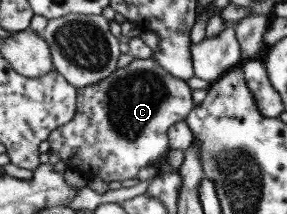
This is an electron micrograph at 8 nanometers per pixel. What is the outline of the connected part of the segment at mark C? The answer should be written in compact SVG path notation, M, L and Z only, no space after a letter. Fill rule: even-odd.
M152 57L149 59L133 59L127 67L116 69L113 73L105 77L105 79L82 88L77 88L77 96L75 96L76 112L73 114L73 118L49 132L43 148L48 154L57 155L58 161L61 161L66 169L79 172L79 174L81 174L87 181L98 178L101 182L108 183L112 181L121 182L127 179L134 179L136 178L139 169L150 167L154 161L157 161L157 159L161 159L163 156L167 157L169 151L167 129L174 123L182 122L184 117L193 107L191 101L191 89L189 89L185 82L186 80L169 75L169 73L167 73L167 71L165 71L165 69L163 69Z

